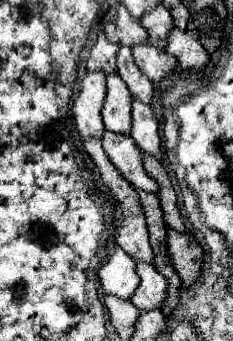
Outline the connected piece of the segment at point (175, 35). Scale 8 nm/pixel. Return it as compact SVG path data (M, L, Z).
M173 28L169 34L169 42L165 48L169 54L173 54L179 62L179 66L187 72L199 72L207 66L209 56L205 48L189 34L185 34L179 28Z

